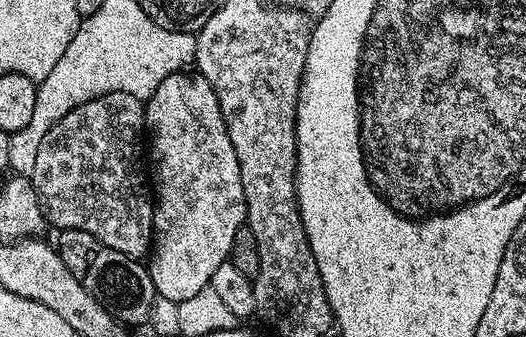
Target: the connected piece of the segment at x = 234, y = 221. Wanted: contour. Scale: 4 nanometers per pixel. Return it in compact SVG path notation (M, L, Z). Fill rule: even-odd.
M180 71L169 75L169 79L161 82L161 87L157 87L157 91L153 91L153 95L146 98L145 129L149 134L149 157L150 160L151 157L155 160L155 169L159 172L159 189L157 185L157 200L154 202L155 214L151 224L153 240L149 250L151 278L158 296L180 302L190 299L193 295L197 295L197 291L210 286L213 271L217 271L217 267L221 267L221 263L225 263L230 258L233 235L237 235L237 231L244 228L247 208L245 207L245 187L241 187L241 167L237 163L237 151L233 151L233 143L229 139L229 131L225 127L225 119L221 115L221 107L217 103L217 95L213 91L209 79L202 77L197 71Z

